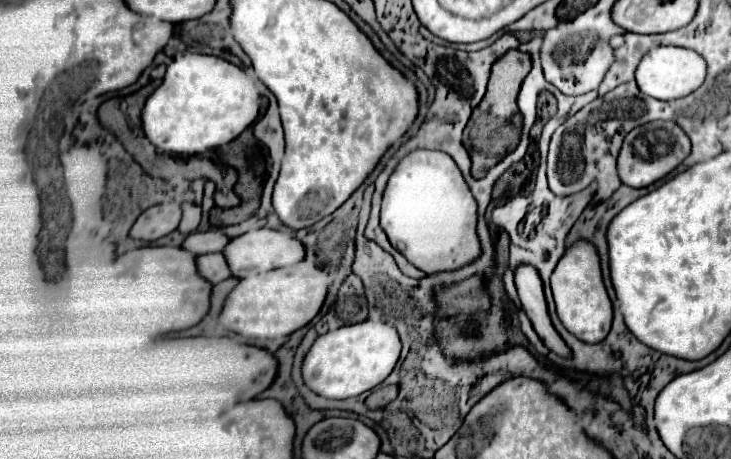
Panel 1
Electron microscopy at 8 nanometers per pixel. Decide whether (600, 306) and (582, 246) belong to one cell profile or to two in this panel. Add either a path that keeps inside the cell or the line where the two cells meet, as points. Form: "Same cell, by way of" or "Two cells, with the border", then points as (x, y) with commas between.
Same cell, by way of (603, 304)

